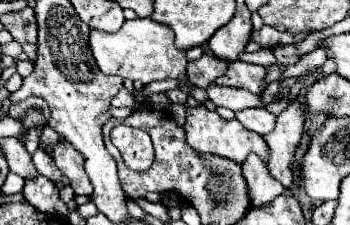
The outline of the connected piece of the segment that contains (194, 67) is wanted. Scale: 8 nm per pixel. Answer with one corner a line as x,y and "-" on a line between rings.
203,55
201,59
187,63
187,79
195,87
207,89
207,85
211,85
217,77
221,77
229,65
231,65
231,61
219,59
215,55

